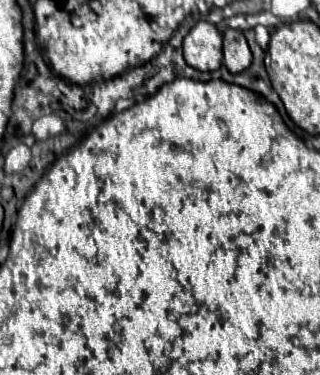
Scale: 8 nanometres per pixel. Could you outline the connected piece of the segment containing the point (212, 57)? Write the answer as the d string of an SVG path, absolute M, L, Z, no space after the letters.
M208 21L196 23L184 37L184 59L200 71L216 71L222 65L222 35Z

